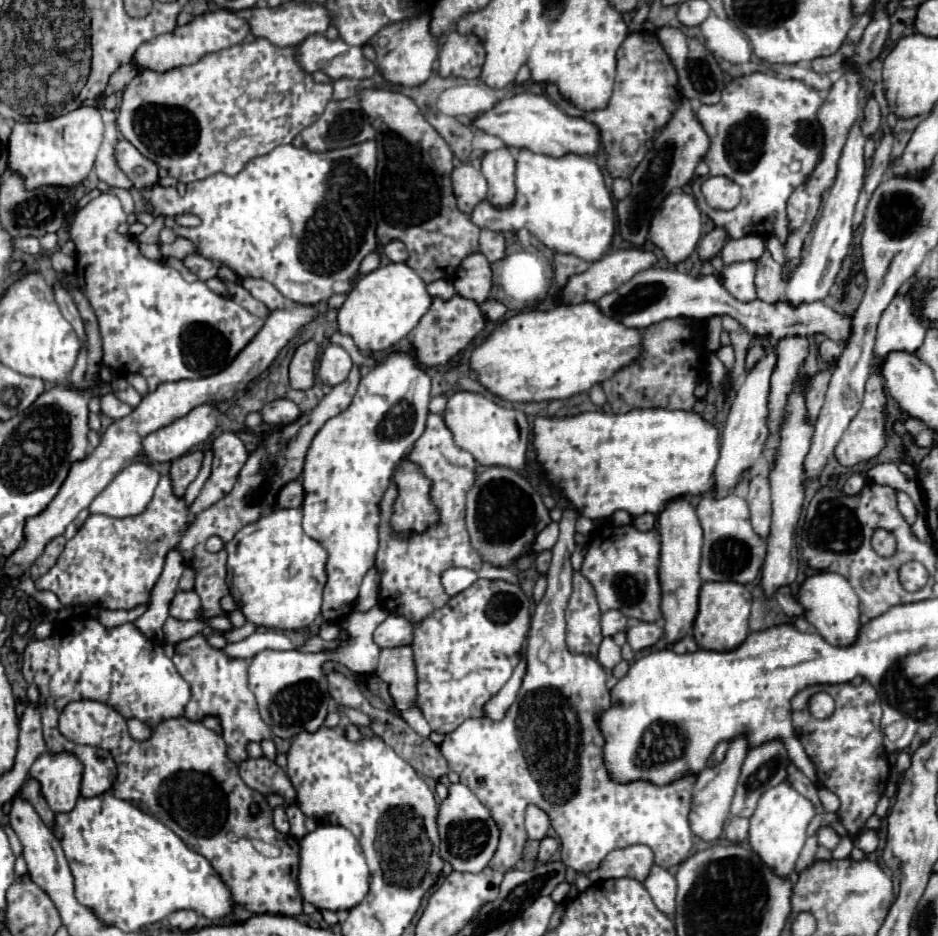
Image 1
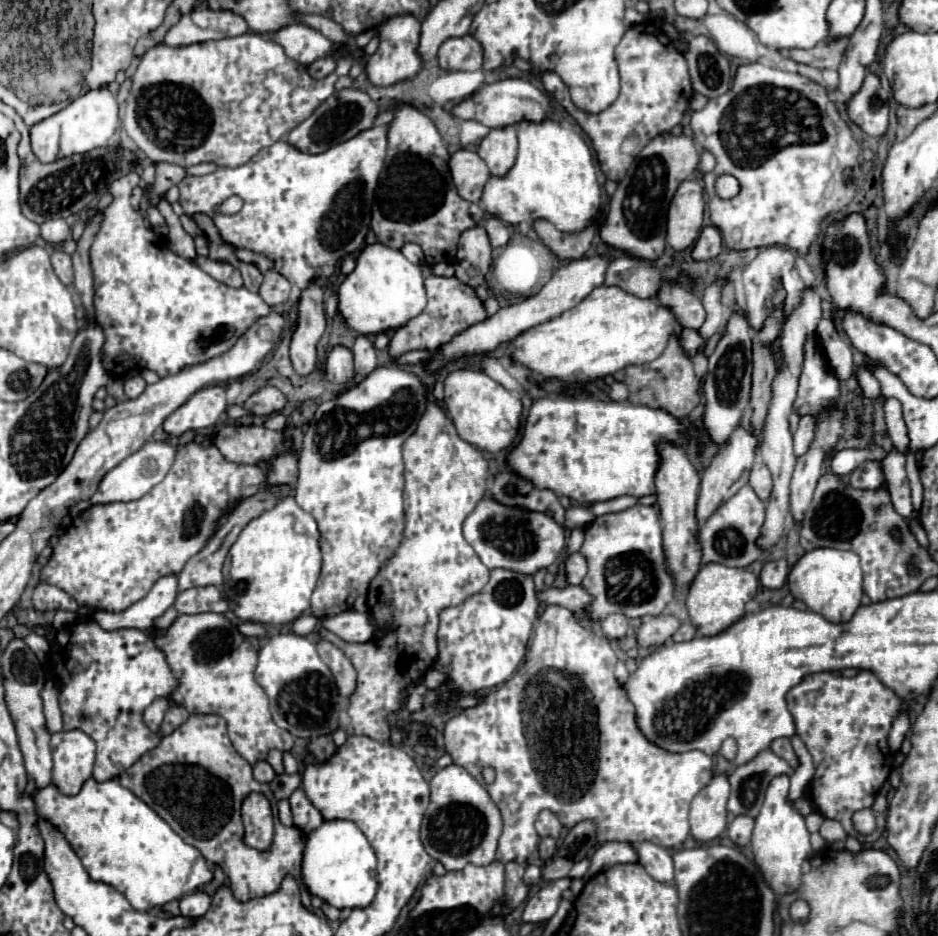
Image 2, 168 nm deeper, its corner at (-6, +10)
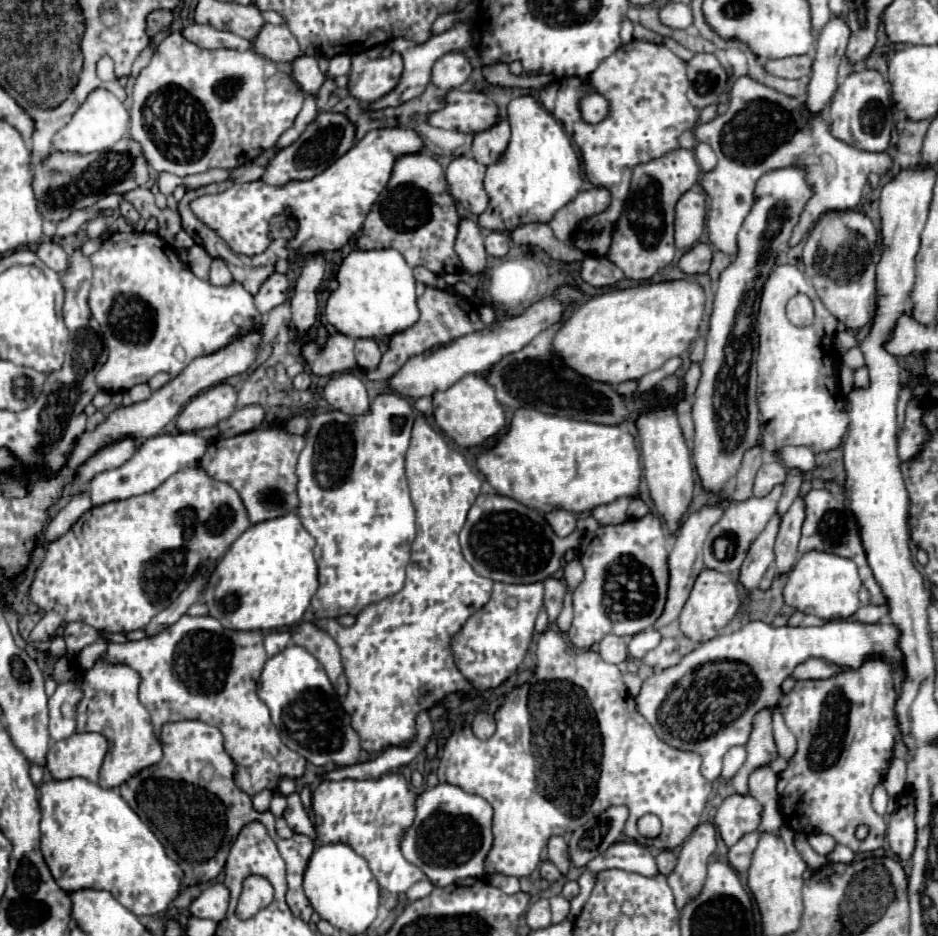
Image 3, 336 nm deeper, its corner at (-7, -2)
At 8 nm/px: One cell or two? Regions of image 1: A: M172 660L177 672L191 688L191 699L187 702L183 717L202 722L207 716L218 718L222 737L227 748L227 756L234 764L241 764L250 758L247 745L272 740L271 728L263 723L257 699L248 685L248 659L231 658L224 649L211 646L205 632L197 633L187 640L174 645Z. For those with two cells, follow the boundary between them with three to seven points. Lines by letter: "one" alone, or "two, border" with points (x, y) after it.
A: one

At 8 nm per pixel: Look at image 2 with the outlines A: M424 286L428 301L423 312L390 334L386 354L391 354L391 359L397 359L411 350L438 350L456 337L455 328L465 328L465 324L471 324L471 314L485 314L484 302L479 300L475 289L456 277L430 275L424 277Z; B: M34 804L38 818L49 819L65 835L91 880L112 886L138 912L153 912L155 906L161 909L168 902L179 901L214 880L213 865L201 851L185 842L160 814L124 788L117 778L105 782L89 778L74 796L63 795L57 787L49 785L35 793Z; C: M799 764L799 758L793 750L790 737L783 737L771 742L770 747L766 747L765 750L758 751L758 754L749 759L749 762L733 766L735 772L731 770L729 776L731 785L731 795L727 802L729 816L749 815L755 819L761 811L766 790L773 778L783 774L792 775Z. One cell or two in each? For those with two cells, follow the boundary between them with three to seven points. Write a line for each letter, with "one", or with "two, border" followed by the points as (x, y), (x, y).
A: one
B: one
C: two, border (769, 747), (782, 757), (794, 768)

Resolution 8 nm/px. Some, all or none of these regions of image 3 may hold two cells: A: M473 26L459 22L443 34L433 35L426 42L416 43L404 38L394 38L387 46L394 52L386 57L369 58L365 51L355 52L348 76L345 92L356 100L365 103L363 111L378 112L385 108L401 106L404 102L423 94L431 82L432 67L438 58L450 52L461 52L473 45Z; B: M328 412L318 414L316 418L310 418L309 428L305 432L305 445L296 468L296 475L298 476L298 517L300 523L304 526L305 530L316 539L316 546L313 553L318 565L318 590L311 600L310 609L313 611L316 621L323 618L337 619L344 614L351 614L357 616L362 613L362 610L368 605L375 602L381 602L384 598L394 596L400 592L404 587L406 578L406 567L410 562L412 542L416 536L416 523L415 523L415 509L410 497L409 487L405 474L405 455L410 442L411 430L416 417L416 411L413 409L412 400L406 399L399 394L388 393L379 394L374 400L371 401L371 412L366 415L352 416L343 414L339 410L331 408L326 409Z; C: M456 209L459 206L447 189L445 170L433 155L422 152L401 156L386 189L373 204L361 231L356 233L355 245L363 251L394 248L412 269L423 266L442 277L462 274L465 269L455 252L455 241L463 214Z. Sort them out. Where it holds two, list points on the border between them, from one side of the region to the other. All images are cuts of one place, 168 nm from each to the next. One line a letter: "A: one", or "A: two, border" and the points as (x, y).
A: two, border (394, 51), (399, 55), (402, 63), (398, 81), (391, 90), (373, 101), (365, 103)
B: one
C: one

